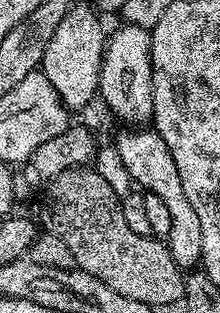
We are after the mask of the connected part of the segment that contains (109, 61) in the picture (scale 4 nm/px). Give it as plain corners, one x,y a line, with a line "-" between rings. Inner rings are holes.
124,23
107,36
100,62
99,98
124,125
144,125
152,118
154,81
152,80
152,33
149,28

